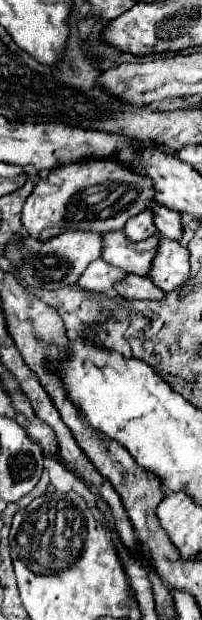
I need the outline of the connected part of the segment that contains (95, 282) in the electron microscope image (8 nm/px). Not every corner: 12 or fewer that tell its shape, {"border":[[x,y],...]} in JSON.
{"border":[[103,259],[89,263],[79,283],[87,291],[107,291],[127,273]]}

